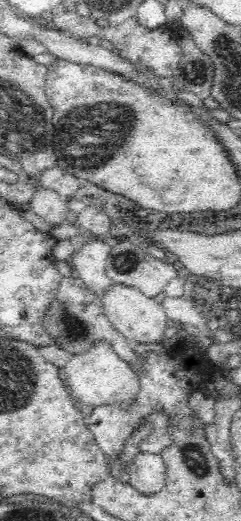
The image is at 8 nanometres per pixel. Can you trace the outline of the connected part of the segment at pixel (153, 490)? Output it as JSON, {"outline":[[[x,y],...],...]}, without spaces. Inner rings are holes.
{"outline":[[[140,452],[130,465],[129,485],[141,495],[156,495],[163,490],[167,468],[161,455]]]}

